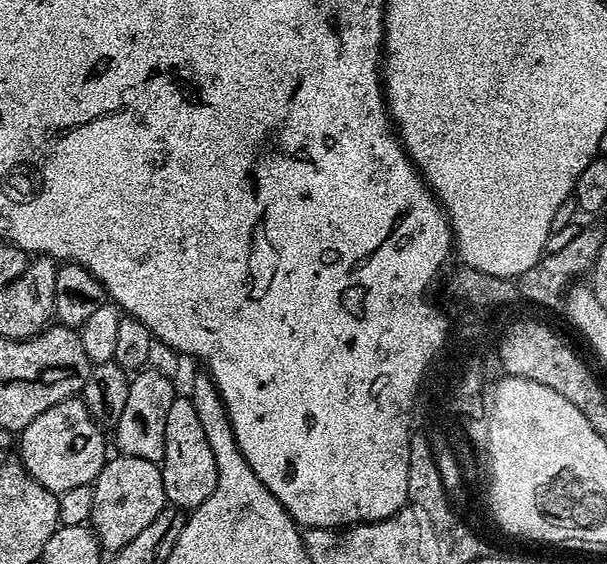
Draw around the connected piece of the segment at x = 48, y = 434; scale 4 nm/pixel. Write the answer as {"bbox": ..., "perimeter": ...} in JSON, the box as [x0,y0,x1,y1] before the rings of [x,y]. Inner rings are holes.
{"bbox":[18,397,106,496],"perimeter":[[[83,397],[67,398],[19,431],[18,461],[42,488],[52,490],[57,496],[66,492],[66,488],[91,486],[106,463],[104,434],[102,427],[90,416]]]}

